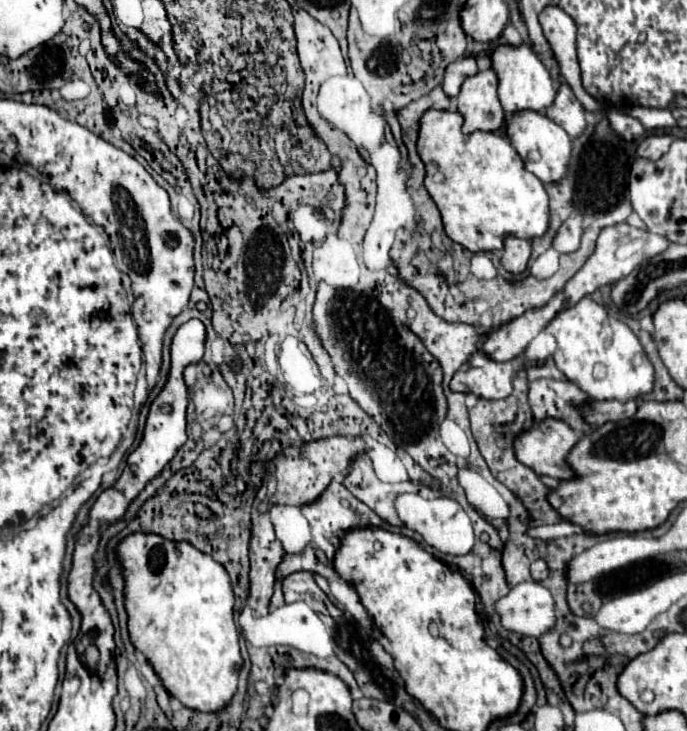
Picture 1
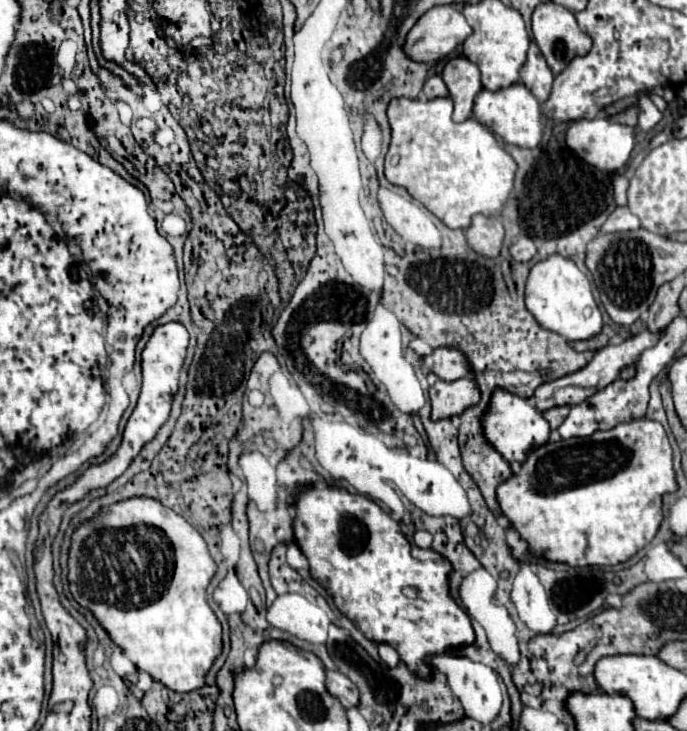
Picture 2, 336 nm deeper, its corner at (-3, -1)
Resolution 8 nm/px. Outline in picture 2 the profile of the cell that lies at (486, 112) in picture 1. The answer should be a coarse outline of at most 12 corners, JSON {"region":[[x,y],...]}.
{"region":[[464,56],[446,62],[440,76],[454,102],[456,122],[472,116],[482,90],[478,66]]}

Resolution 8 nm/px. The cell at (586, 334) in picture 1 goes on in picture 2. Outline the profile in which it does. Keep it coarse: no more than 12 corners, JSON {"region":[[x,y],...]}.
{"region":[[550,254],[530,268],[526,308],[568,340],[602,314],[586,274]]}

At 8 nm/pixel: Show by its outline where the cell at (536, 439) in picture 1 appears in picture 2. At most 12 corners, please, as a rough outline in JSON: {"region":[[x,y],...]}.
{"region":[[504,388],[482,416],[486,442],[522,462],[548,442],[534,406]]}

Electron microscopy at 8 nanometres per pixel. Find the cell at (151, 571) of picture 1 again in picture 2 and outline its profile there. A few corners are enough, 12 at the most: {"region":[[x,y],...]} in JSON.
{"region":[[150,496],[74,530],[72,598],[174,692],[222,650],[204,538]]}

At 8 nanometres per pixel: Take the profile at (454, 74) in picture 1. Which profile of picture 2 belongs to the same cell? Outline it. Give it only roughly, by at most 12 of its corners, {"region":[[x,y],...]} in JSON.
{"region":[[430,76],[424,84],[426,98],[448,96],[440,76]]}

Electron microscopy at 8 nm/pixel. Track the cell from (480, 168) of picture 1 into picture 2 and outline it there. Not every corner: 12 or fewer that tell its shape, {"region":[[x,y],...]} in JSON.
{"region":[[392,98],[384,174],[448,228],[498,214],[516,164],[452,100]]}

